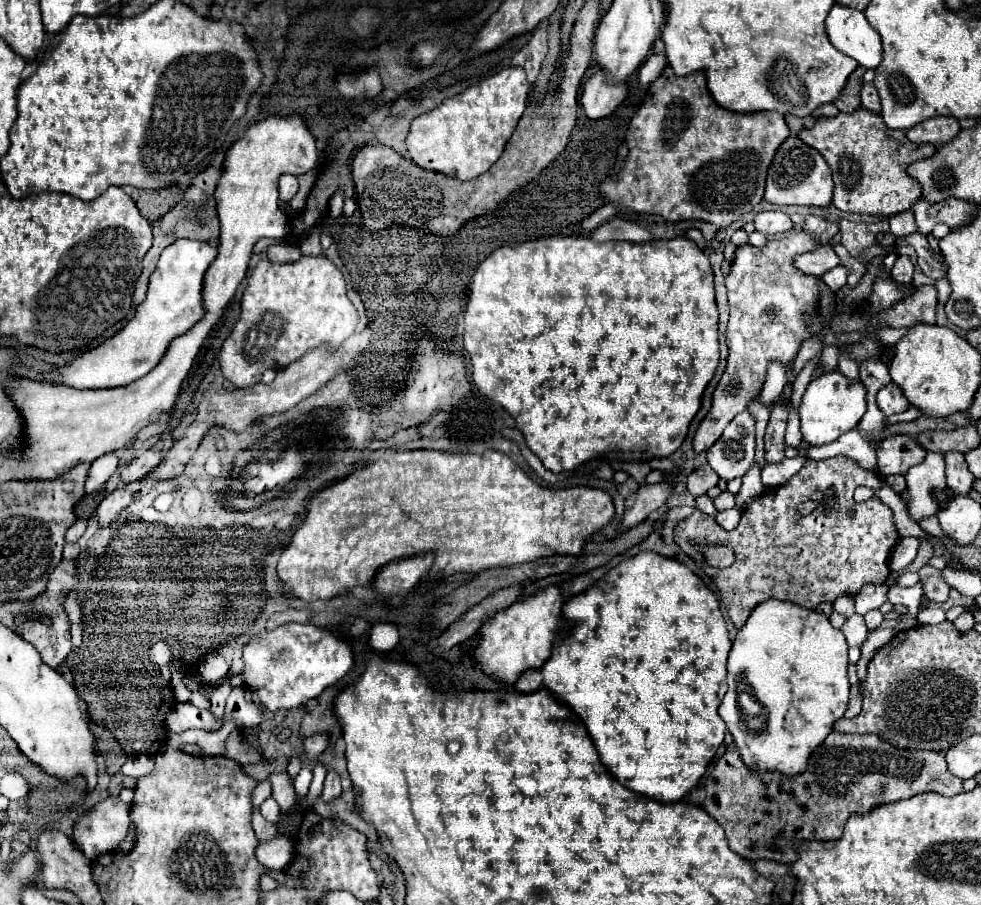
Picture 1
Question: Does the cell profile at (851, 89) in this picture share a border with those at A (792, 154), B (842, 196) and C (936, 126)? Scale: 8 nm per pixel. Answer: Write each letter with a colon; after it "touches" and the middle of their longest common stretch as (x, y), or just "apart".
A: apart
B: touches (849, 112)
C: apart

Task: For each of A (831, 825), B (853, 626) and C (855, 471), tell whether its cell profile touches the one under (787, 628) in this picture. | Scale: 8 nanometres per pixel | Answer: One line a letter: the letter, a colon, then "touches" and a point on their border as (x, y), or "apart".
A: touches (778, 770)
B: touches (844, 637)
C: touches (780, 600)

